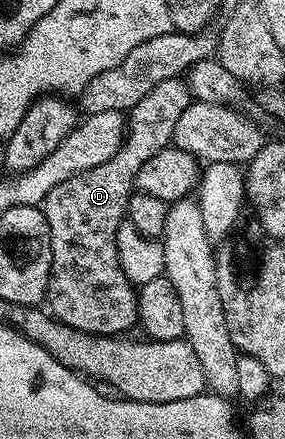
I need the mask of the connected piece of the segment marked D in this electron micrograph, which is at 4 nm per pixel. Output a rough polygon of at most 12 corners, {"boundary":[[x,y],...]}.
{"boundary":[[159,81],[103,165],[55,185],[47,310],[89,335],[139,323],[116,232],[170,146],[188,82]]}

